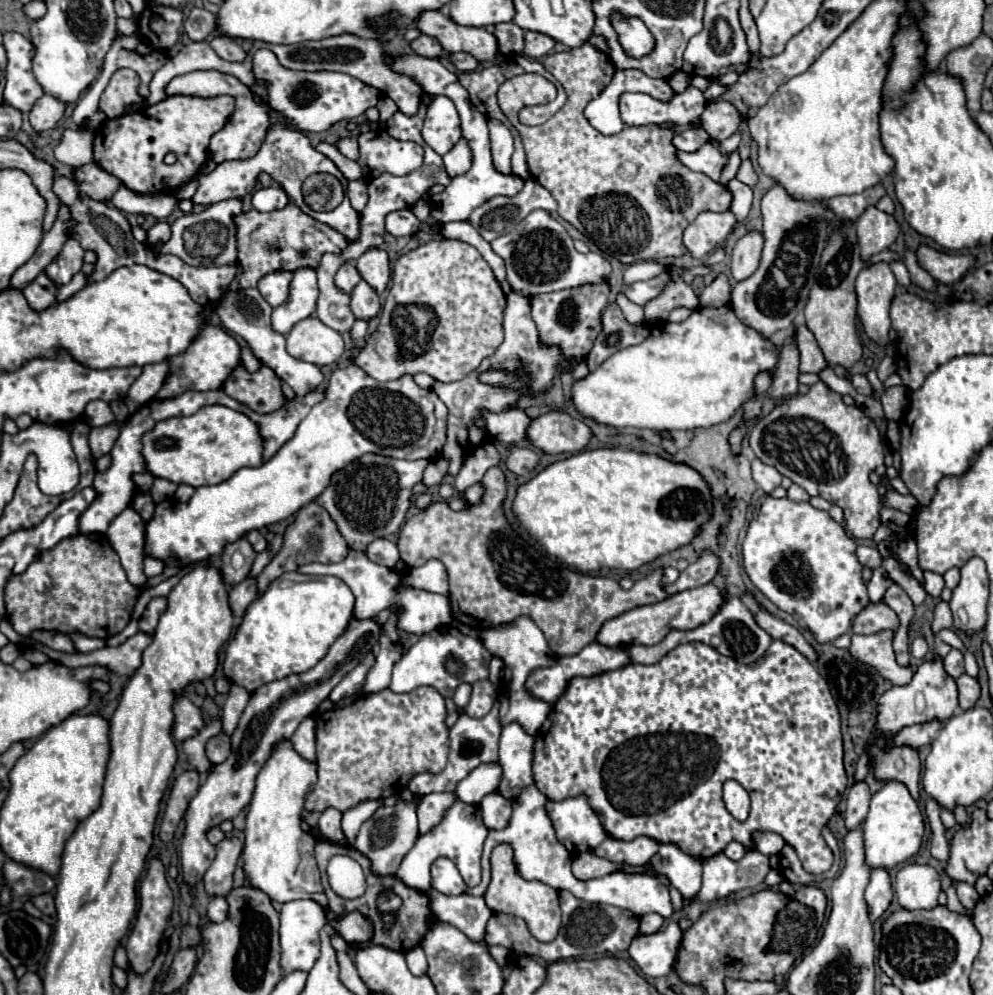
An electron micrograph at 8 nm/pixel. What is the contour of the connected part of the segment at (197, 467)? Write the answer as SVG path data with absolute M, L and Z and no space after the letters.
M208 405L194 415L160 421L144 435L142 443L148 471L154 477L164 477L178 485L218 485L242 467L260 467L264 463L264 459L260 461L264 449L260 427L244 413L224 405Z

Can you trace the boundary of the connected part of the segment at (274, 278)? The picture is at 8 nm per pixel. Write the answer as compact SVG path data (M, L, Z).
M274 271L258 281L258 291L272 307L278 307L280 303L286 301L290 281L292 281L290 271Z

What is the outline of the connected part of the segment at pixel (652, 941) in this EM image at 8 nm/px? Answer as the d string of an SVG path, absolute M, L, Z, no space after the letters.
M668 923L662 931L652 935L636 935L634 943L628 947L628 955L648 977L664 977L672 971L676 963L676 953L680 949L682 931L678 923Z

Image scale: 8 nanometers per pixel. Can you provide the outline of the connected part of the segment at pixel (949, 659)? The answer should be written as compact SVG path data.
M950 649L950 653L944 657L944 669L950 677L958 679L964 673L964 655L958 649Z

